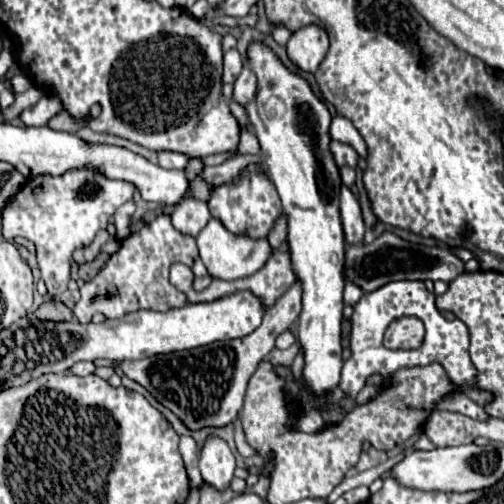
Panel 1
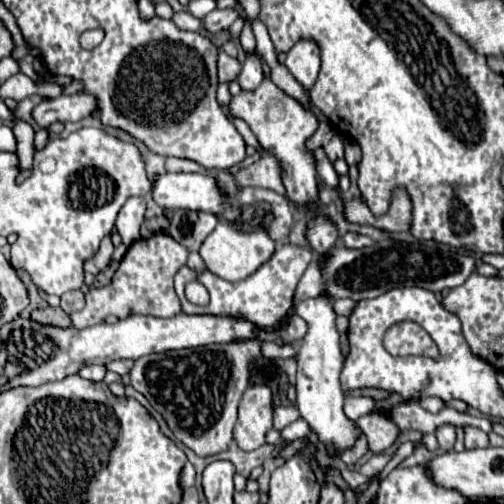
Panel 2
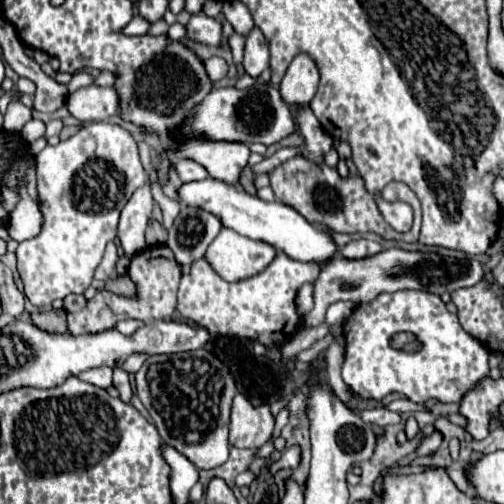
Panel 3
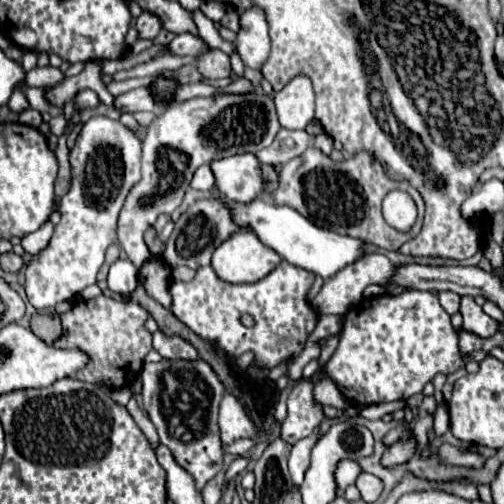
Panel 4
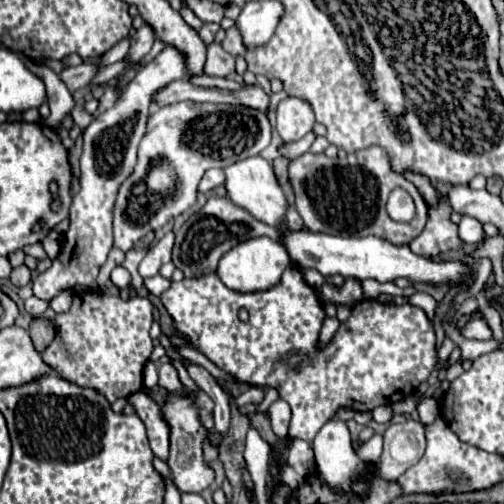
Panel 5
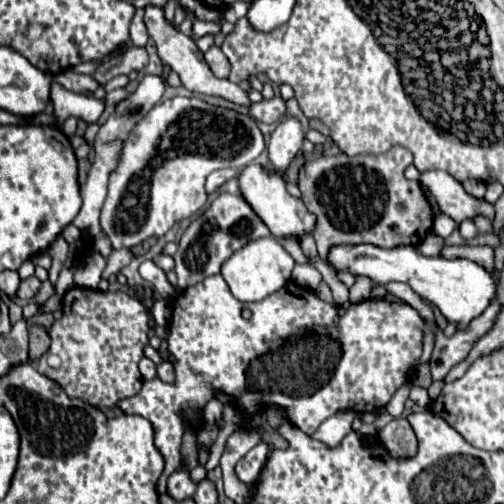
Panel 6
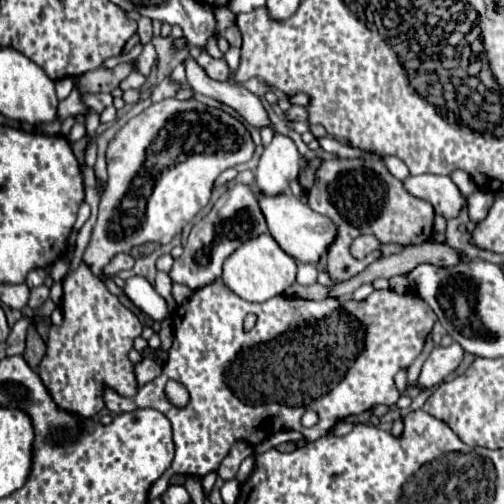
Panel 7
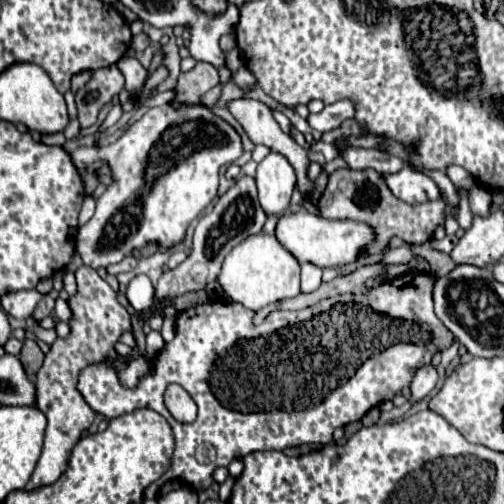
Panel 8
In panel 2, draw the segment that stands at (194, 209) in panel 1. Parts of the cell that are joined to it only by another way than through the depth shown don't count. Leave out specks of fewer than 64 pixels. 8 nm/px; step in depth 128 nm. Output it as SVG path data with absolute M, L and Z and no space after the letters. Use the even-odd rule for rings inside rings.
M180 210L180 212L174 212L168 232L176 242L184 244L190 252L196 252L216 224L218 224L218 218L210 212Z

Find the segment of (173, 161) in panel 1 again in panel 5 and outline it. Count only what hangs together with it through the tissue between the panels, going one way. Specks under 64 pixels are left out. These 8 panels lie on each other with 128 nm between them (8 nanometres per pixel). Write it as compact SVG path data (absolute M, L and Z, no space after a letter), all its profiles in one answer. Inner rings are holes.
M210 168L210 170L206 170L206 174L202 176L198 190L200 190L200 192L210 192L210 190L214 190L216 186L222 186L222 184L224 184L224 172L222 172L220 168Z

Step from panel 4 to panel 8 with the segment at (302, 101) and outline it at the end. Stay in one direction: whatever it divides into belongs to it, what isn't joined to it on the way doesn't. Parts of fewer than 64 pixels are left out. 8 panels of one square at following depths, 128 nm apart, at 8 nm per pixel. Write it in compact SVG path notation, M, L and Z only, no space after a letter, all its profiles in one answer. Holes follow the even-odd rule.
M270 152L256 168L258 198L268 216L280 216L290 206L296 172L286 156Z

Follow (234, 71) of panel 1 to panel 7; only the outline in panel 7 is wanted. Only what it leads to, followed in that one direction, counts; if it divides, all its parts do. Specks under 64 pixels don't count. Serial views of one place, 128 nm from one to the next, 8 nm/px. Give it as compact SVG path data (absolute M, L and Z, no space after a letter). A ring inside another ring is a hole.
M202 52L198 56L198 64L208 72L210 78L214 80L228 80L230 76L230 68L226 64L224 58L212 58L208 52Z

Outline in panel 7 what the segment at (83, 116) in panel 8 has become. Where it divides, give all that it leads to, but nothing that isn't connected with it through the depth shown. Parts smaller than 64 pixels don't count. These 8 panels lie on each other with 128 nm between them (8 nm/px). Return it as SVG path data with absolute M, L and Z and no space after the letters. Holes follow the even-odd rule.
M120 62L116 68L98 68L80 76L80 92L112 92L118 84L136 70L136 62Z

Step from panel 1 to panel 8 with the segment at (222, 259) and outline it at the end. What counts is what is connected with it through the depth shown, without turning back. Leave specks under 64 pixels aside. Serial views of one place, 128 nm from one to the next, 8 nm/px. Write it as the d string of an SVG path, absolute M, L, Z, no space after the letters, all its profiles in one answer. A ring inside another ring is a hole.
M260 232L232 248L222 264L218 284L234 302L250 310L260 310L272 302L300 294L300 264L272 234Z

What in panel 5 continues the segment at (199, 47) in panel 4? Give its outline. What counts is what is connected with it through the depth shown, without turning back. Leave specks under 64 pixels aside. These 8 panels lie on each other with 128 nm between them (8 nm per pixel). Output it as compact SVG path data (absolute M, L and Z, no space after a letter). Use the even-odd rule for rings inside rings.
M164 46L164 50L146 66L142 66L128 88L116 100L116 106L96 116L84 130L84 144L80 156L80 192L70 204L70 228L62 242L60 254L52 260L46 272L38 272L32 282L32 292L36 298L50 302L60 290L74 286L92 286L100 266L106 262L112 248L112 212L118 188L134 172L136 150L146 130L148 108L152 104L152 94L172 80L186 76L186 54L176 46Z

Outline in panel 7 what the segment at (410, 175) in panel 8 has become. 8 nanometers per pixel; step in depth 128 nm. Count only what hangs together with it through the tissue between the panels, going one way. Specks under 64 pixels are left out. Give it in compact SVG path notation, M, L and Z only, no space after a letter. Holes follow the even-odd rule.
M438 174L410 176L408 180L404 180L404 186L414 196L428 200L434 206L434 210L446 220L456 218L466 202L458 186L450 180L450 176L438 176Z

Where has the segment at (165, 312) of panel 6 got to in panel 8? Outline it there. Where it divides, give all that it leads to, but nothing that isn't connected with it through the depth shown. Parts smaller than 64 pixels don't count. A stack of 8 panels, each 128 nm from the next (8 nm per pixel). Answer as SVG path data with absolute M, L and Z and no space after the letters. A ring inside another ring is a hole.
M136 276L126 288L126 298L136 312L144 312L154 304L154 286L146 276Z

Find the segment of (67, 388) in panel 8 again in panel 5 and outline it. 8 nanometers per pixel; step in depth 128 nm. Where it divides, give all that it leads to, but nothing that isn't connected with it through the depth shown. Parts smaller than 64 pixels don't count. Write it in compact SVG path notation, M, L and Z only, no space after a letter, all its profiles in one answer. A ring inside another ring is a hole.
M78 292L74 294L72 306L64 314L56 314L56 340L42 352L44 360L66 380L78 384L96 388L102 392L108 402L114 402L122 396L130 396L138 390L142 390L142 370L144 364L150 360L150 354L154 350L152 338L150 338L150 326L152 326L152 310L148 298L132 296L128 300L122 300L118 296L110 294L96 294L96 292Z

